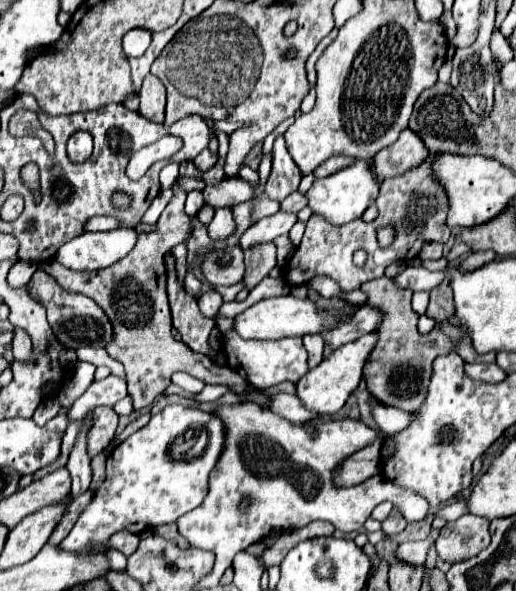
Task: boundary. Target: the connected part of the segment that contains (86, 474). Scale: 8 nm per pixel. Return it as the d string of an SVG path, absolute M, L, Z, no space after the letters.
M90 413L86 415L86 425L84 425L76 445L72 448L66 464L70 476L74 477L72 497L78 497L84 491L88 491L90 481L92 481L91 459L88 459L88 455L86 455L86 431L88 431L88 425L90 425Z

